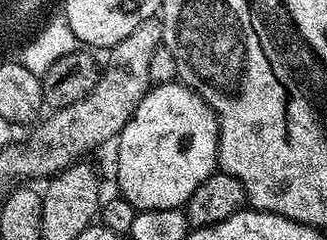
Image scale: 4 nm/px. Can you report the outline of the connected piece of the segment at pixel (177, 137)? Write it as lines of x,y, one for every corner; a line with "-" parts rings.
176,80
166,82
163,86
152,86
147,94
141,100
141,104
137,104
137,112
127,121
125,128
119,133
117,139
119,145
119,190
118,193
129,205
135,207
136,211
141,210
173,210
186,204
193,192
197,192
199,185
210,176
216,173
217,159
219,156
219,121
215,119
215,113
208,108
205,100
199,94
195,93
190,86
184,86
182,82

